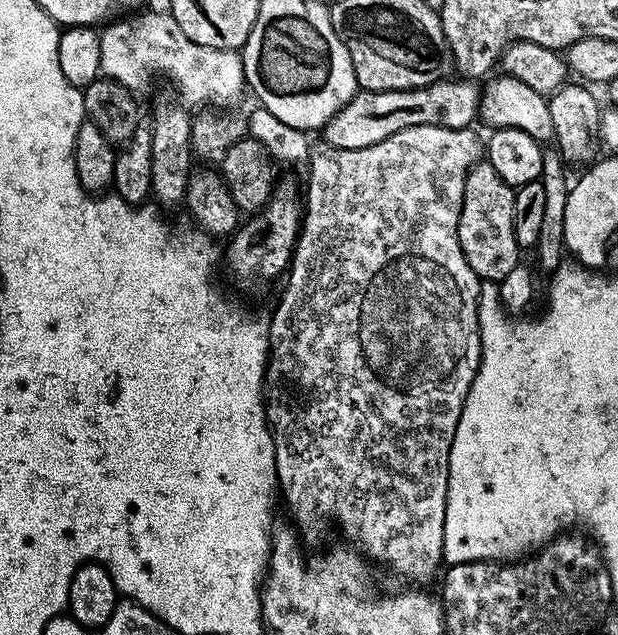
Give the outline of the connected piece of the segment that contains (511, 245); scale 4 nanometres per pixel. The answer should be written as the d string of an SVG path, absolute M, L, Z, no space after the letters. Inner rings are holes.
M479 161L466 173L466 184L464 185L464 201L458 218L458 240L460 249L468 261L468 265L478 274L479 280L501 281L512 273L512 269L519 266L520 248L516 241L516 233L512 229L512 209L514 208L515 188L510 187L502 180L500 173L492 169L489 161Z

